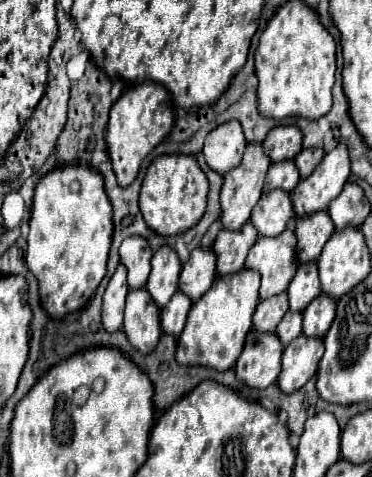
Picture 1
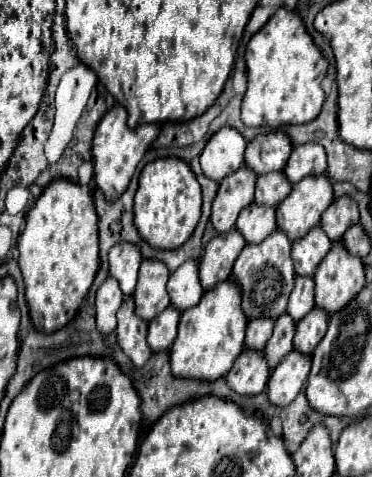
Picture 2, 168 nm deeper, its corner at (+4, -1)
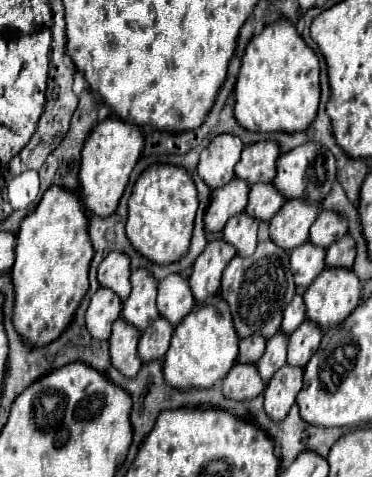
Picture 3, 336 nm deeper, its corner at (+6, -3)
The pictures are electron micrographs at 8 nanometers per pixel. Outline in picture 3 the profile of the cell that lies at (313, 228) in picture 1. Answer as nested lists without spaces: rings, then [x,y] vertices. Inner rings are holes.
[[[305,242],[291,250],[291,272],[299,290],[305,290],[325,268],[325,248]]]

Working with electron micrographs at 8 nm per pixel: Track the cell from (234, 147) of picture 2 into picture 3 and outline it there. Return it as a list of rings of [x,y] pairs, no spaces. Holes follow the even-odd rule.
[[[219,134],[201,152],[197,172],[209,188],[225,186],[233,176],[235,162],[239,160],[243,142],[235,134]]]

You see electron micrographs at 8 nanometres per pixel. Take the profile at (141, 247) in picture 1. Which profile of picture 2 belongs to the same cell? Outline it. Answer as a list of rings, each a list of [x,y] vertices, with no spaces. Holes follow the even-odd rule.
[[[115,244],[115,248],[109,252],[109,276],[119,282],[123,294],[127,296],[131,296],[135,290],[141,260],[143,258],[139,254],[139,248],[133,244]]]

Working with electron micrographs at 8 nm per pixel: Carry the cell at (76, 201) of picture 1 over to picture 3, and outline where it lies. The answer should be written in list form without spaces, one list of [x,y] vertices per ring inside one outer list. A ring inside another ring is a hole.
[[[51,186],[35,210],[21,220],[21,228],[17,232],[15,246],[15,264],[11,268],[11,278],[15,286],[15,330],[33,346],[45,346],[59,338],[59,334],[71,324],[79,302],[83,300],[89,288],[89,262],[93,260],[93,246],[89,242],[89,220],[85,216],[85,208],[79,196],[61,190],[59,186]]]

